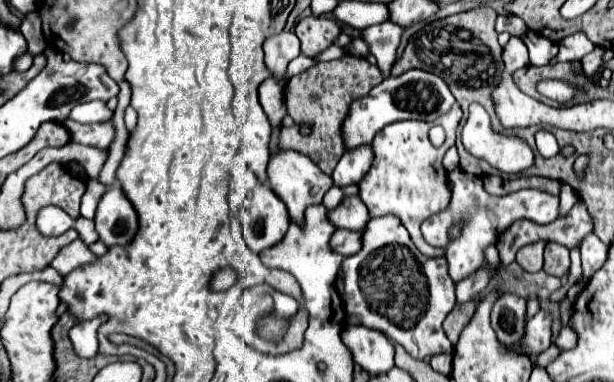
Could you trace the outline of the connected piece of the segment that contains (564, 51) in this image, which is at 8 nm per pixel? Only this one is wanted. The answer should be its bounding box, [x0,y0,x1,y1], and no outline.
[554,31,594,63]

